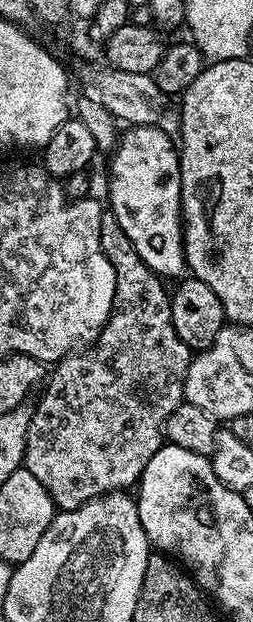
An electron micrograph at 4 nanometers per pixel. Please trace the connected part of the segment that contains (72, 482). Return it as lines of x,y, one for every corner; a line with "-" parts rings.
108,210
101,213
101,245
103,246
103,254
107,254
107,258
115,270
115,278
117,279
113,313
109,315
109,321
106,322
105,328
97,335
96,340
93,341
88,350
74,351
72,354
64,356
62,360
56,361
55,367
44,385
44,388
46,387
45,393
42,394
41,401
35,404
33,408
33,417
27,430
27,446
25,447
23,466
28,472
35,474
35,478
39,478
43,490
47,490
47,494
51,494
54,505
62,512
75,510
79,506
96,499
97,496
106,496
109,492
132,489
140,481
147,462
151,462
151,458
162,446
167,418
171,418
173,411
184,401
185,375
191,359
191,350
185,345
183,338
179,338
179,334
175,334
175,326
171,322
171,306
169,305
171,296
167,288
165,292
164,286
161,285
164,284
162,277
154,274
143,262
143,258
139,258
135,246
131,246
131,238
127,238
127,234
123,234
123,226
119,226
115,214

